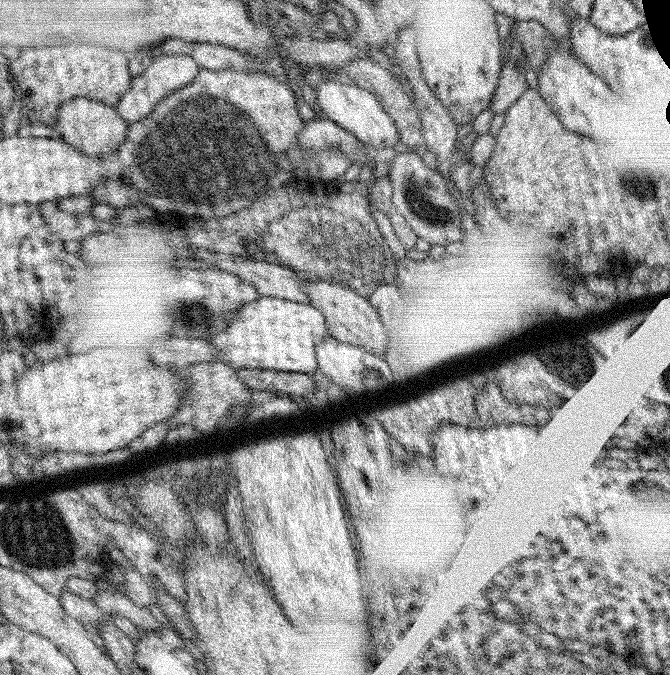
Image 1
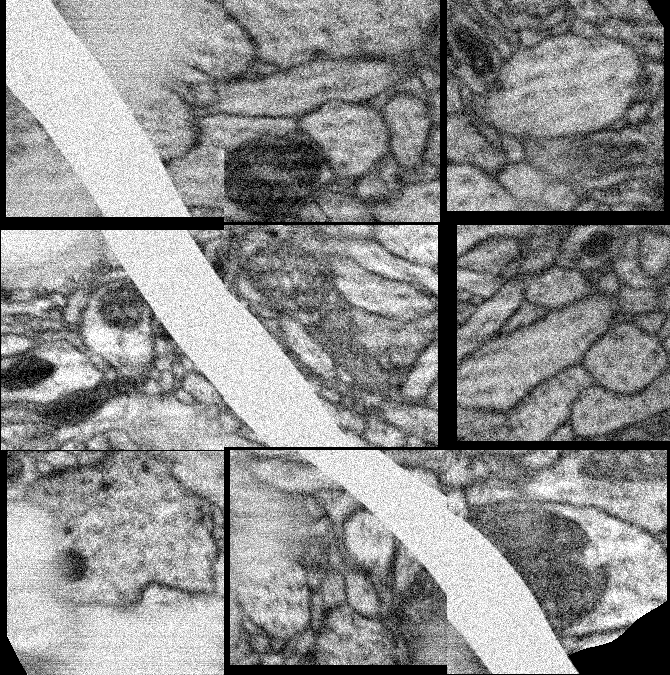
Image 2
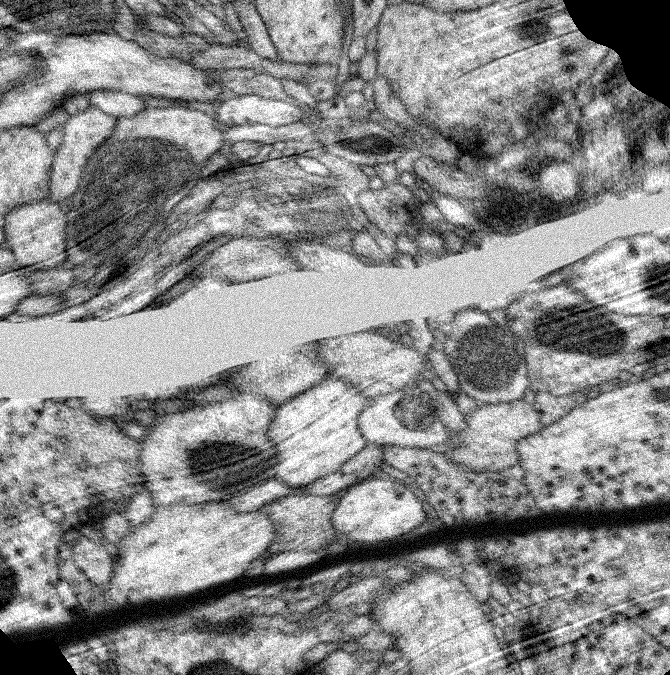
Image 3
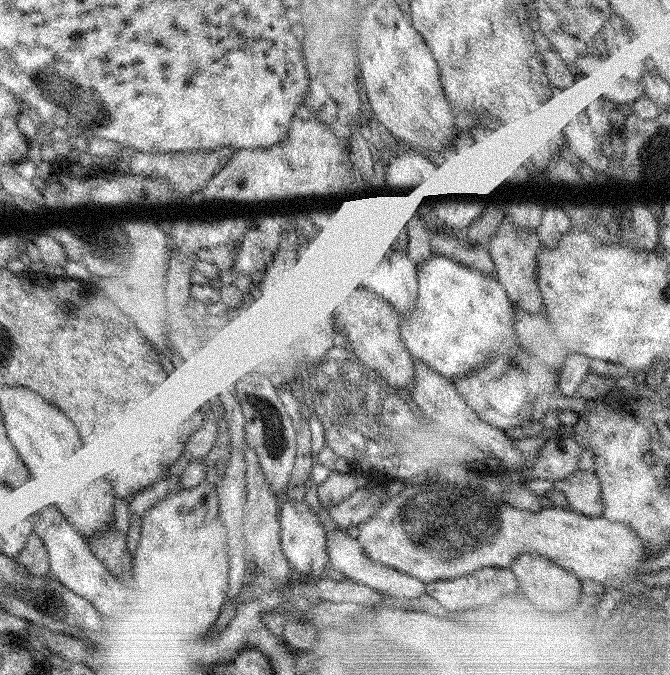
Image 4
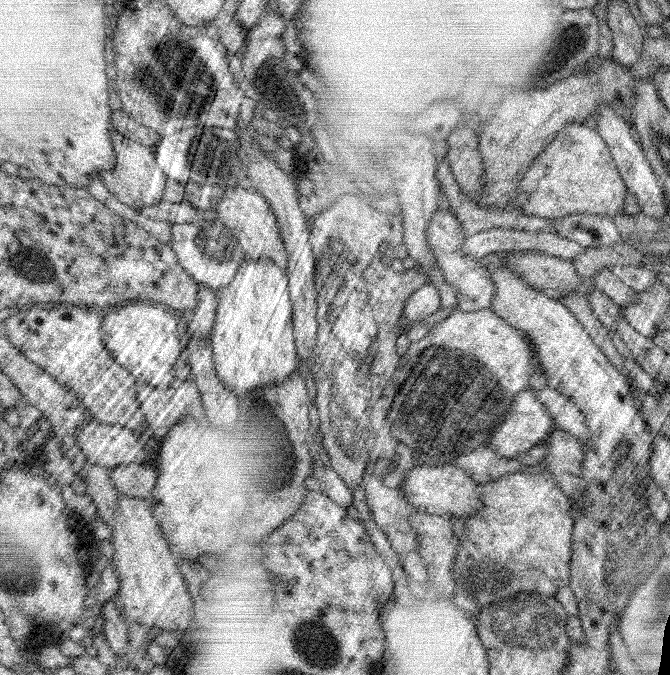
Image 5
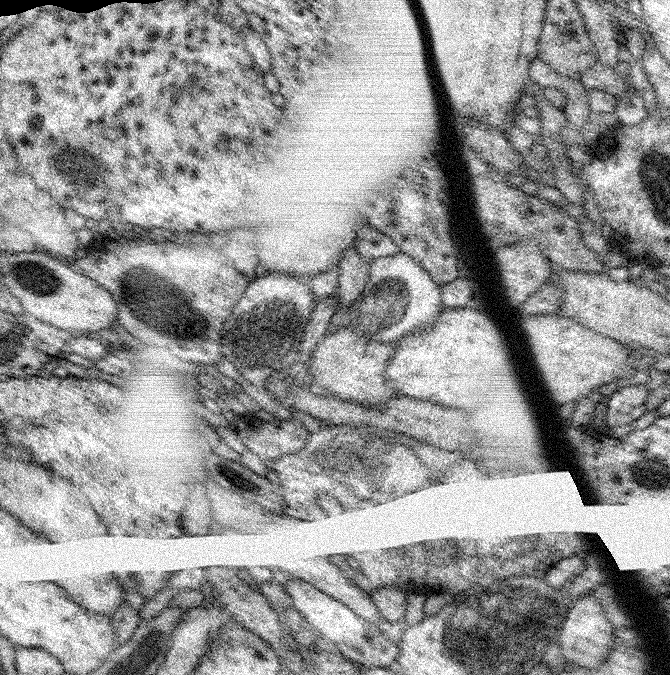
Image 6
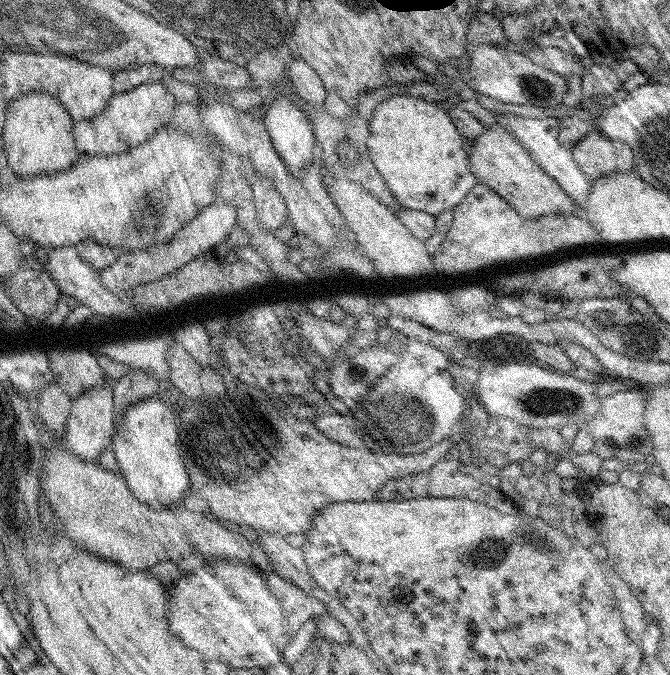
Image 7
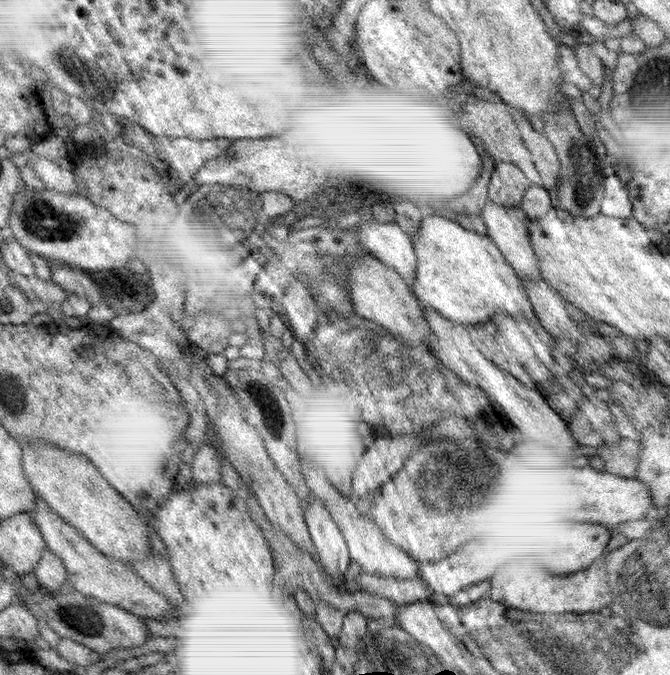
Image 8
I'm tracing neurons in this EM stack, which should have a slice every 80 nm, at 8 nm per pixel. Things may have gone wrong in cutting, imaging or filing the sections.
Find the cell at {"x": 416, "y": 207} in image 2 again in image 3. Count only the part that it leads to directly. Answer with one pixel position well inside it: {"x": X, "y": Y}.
{"x": 317, "y": 436}

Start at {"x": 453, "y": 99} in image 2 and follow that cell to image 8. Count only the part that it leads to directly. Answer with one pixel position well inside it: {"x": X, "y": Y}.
{"x": 537, "y": 201}

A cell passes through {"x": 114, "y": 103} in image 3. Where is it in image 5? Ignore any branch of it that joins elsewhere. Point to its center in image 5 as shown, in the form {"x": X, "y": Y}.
{"x": 569, "y": 419}

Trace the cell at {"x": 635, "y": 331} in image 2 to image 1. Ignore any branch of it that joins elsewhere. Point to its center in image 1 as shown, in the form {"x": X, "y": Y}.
{"x": 92, "y": 128}

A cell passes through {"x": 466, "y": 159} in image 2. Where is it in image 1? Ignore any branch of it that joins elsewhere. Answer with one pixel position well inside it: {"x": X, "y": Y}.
{"x": 213, "y": 393}

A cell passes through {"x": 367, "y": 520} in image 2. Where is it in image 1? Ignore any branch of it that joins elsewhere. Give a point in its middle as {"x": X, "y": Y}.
{"x": 357, "y": 110}

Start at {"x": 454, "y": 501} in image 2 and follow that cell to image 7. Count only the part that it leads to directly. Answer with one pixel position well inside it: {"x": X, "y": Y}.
{"x": 262, "y": 67}

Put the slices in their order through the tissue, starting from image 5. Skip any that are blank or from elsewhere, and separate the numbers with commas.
5, 6, 3, 1, 4, 8, 7, 2

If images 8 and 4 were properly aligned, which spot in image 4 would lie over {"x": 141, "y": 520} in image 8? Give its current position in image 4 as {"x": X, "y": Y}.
{"x": 125, "y": 515}

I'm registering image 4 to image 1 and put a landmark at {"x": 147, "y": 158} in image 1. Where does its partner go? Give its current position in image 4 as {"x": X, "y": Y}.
{"x": 499, "y": 532}

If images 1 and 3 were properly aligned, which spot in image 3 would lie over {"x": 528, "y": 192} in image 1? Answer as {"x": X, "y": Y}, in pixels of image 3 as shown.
{"x": 424, "y": 86}

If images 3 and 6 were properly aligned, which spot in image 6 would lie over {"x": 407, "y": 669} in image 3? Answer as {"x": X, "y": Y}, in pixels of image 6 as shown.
{"x": 534, "y": 63}

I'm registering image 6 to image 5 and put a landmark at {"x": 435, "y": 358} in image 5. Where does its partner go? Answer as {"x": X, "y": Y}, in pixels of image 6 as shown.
{"x": 454, "y": 631}

